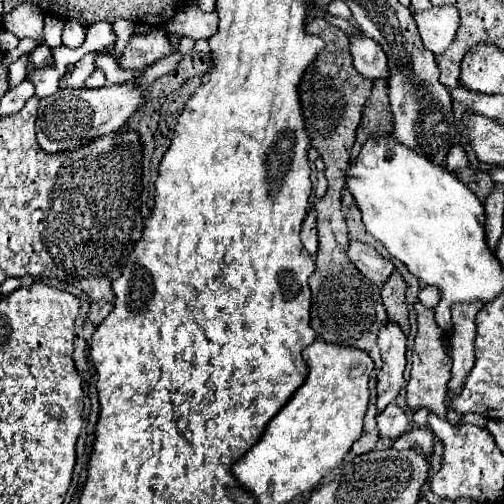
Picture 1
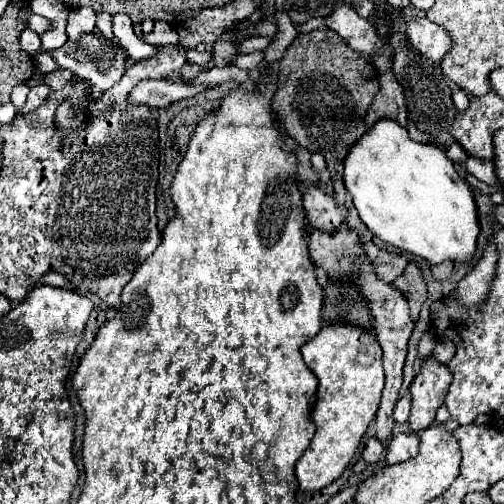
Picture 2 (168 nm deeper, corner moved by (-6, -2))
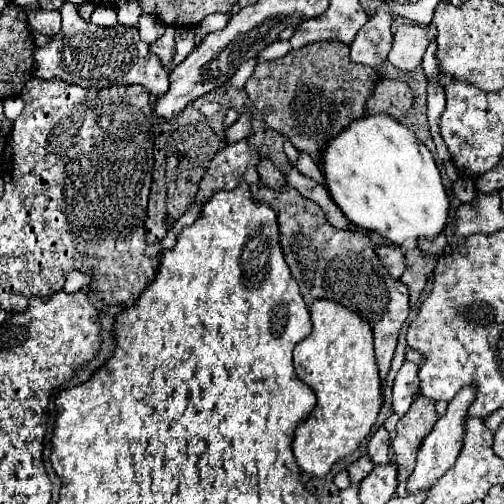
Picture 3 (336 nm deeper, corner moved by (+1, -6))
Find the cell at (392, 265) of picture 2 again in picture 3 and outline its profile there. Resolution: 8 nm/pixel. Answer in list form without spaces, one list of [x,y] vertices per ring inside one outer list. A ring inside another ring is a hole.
[[[382,245],[376,249],[376,255],[394,279],[398,279],[404,273],[404,251],[400,247]]]

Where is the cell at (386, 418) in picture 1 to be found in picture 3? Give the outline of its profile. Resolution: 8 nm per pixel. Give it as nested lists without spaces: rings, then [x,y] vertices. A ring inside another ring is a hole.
[[[404,361],[402,369],[398,371],[394,379],[394,389],[392,389],[392,411],[396,415],[406,415],[414,395],[420,391],[420,379],[418,379],[420,367],[416,363]]]

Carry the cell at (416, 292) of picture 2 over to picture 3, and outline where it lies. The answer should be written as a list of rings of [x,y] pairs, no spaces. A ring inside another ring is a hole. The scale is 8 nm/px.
[[[410,249],[404,253],[406,257],[406,271],[402,273],[400,281],[408,287],[410,291],[410,305],[414,307],[418,303],[418,297],[426,285],[428,275],[434,271],[436,267],[436,257],[432,259],[424,259],[420,249]]]

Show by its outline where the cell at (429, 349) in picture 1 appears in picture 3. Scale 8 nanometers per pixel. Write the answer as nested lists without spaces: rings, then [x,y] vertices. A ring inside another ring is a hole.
[[[418,393],[414,397],[414,403],[410,411],[398,421],[396,425],[396,437],[392,441],[394,457],[400,467],[400,477],[398,477],[398,495],[404,497],[404,483],[408,475],[412,473],[414,461],[416,461],[416,451],[436,423],[436,411],[434,411],[434,401]]]

